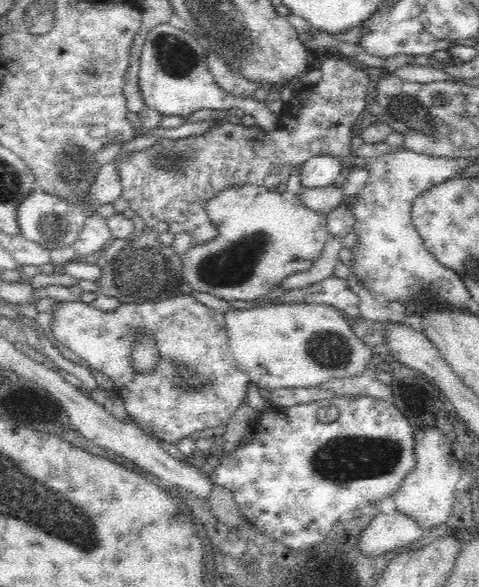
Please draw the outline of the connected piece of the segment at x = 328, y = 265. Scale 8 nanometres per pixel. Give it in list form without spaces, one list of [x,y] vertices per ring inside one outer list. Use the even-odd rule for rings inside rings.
[[[338,236],[329,237],[318,260],[308,269],[295,275],[290,275],[276,288],[302,289],[314,283],[329,279],[335,276],[335,267],[339,261],[339,254],[343,248],[342,238]]]

